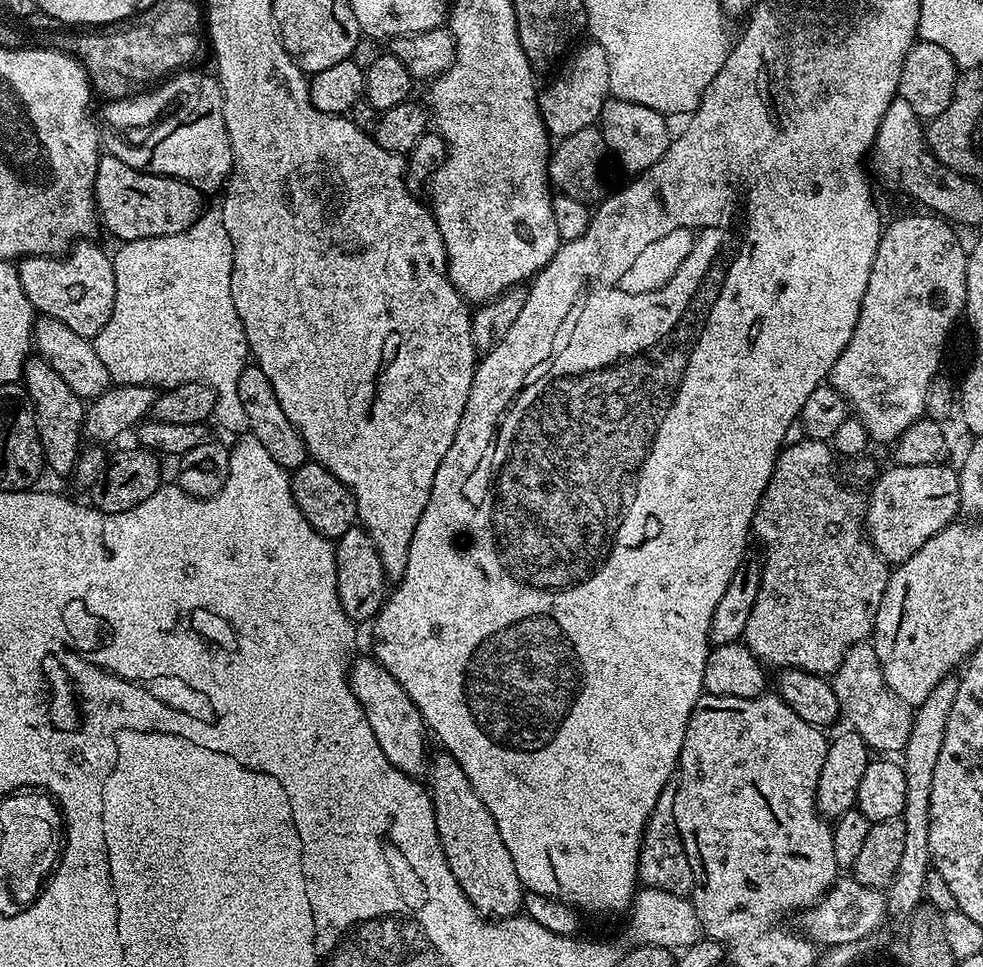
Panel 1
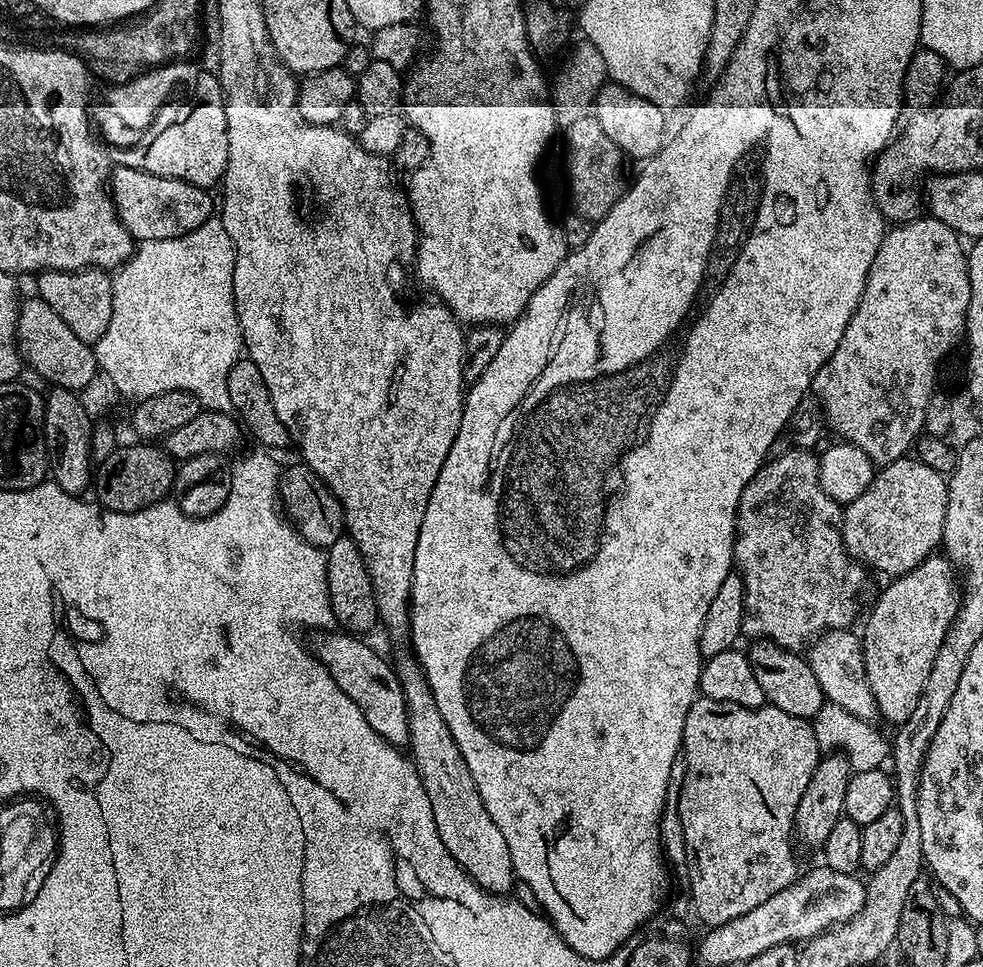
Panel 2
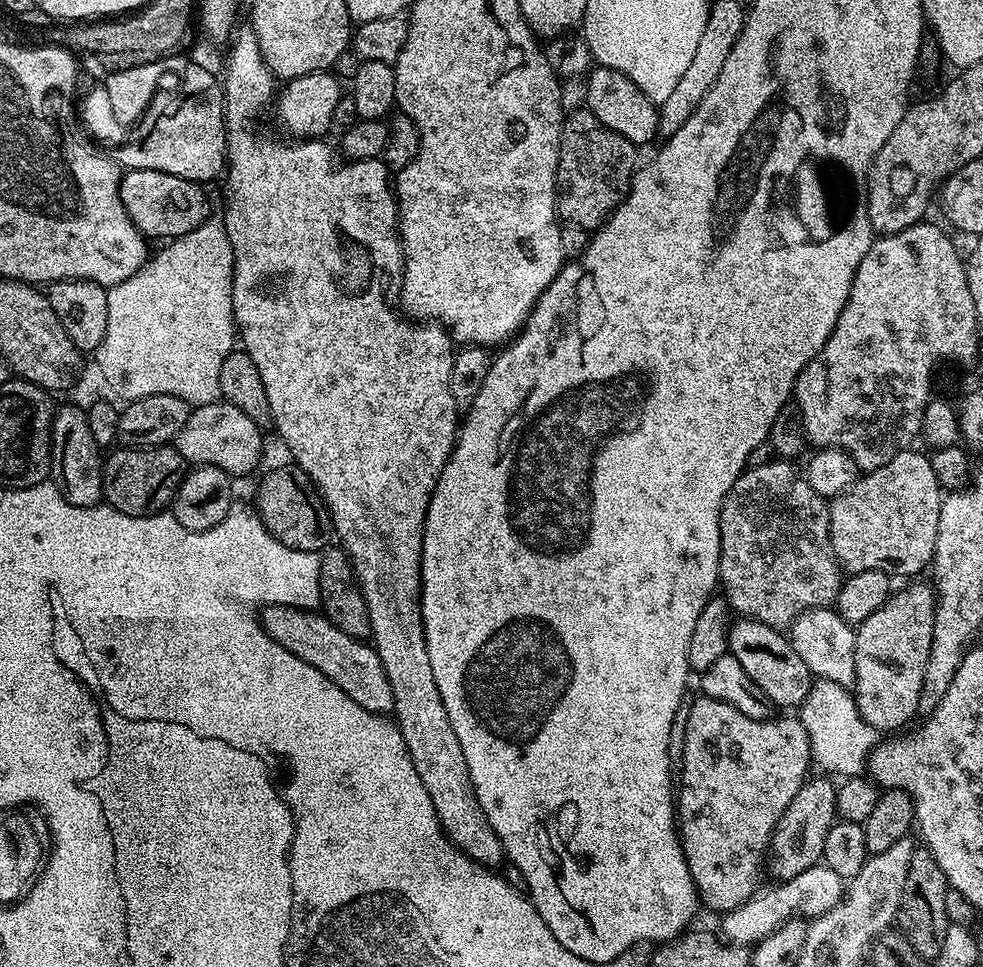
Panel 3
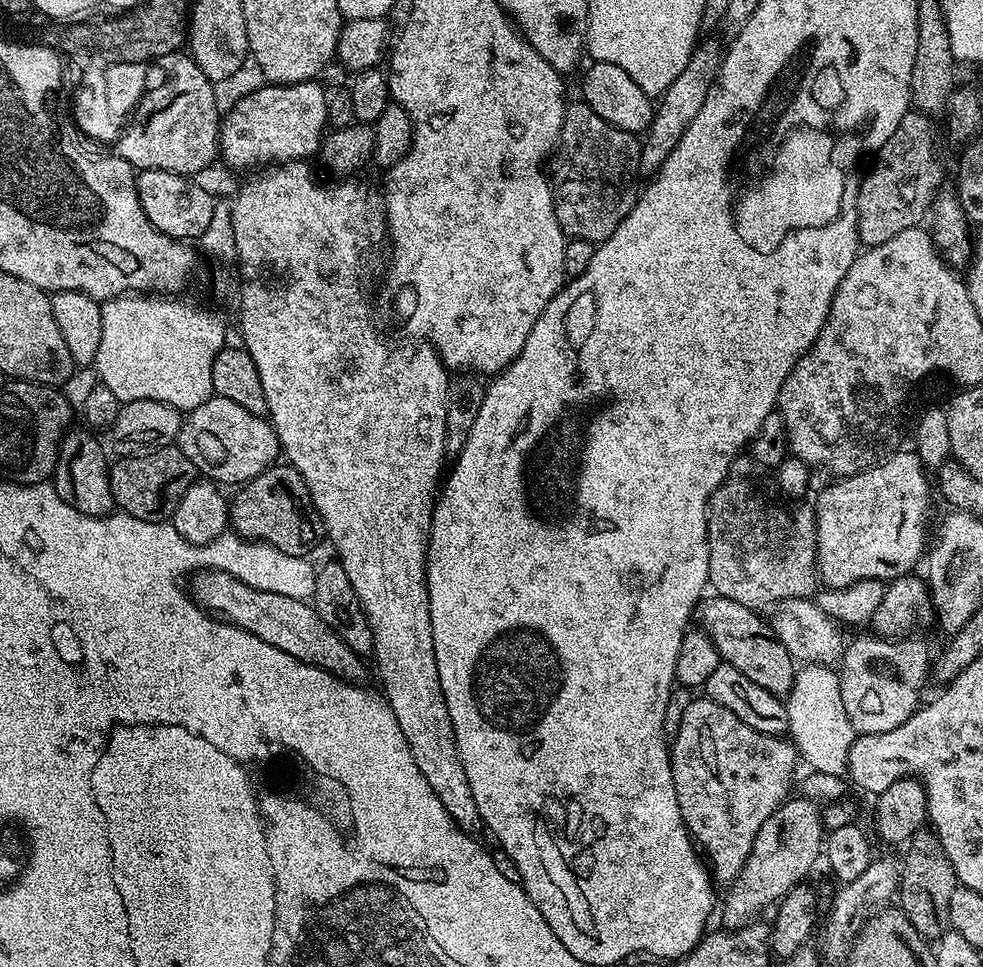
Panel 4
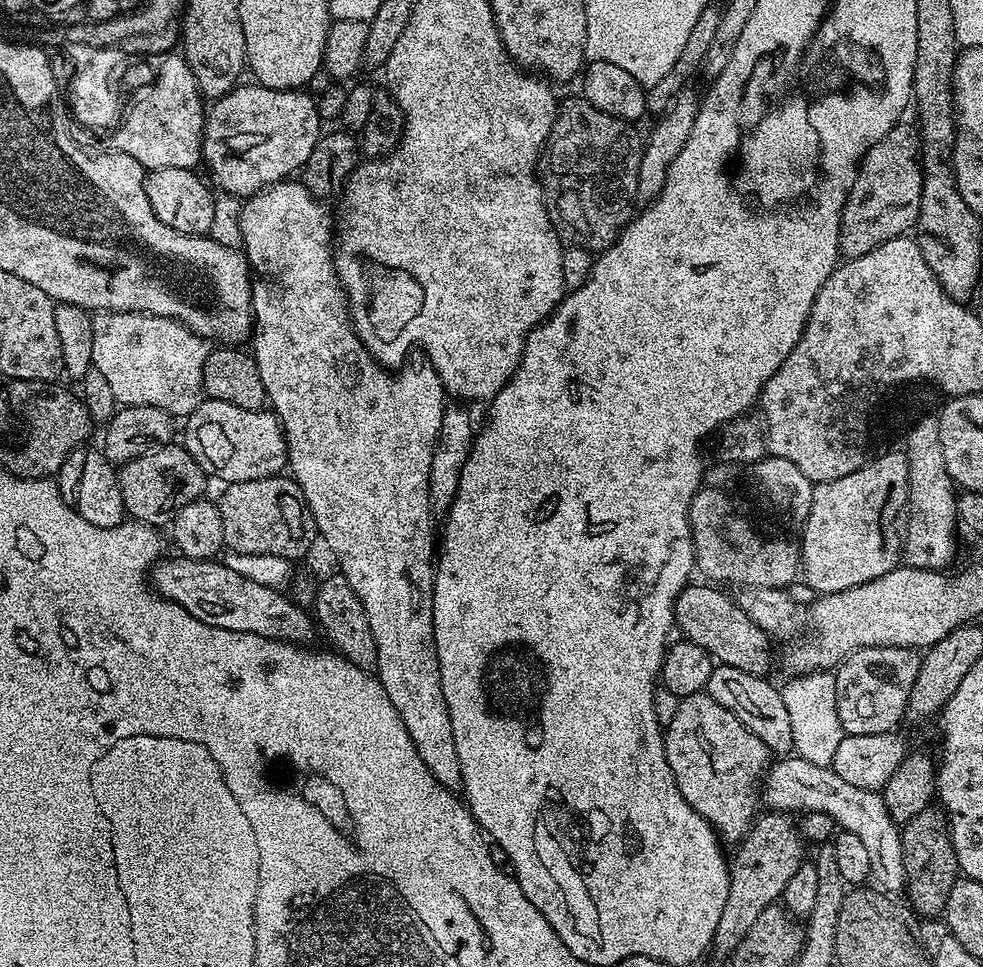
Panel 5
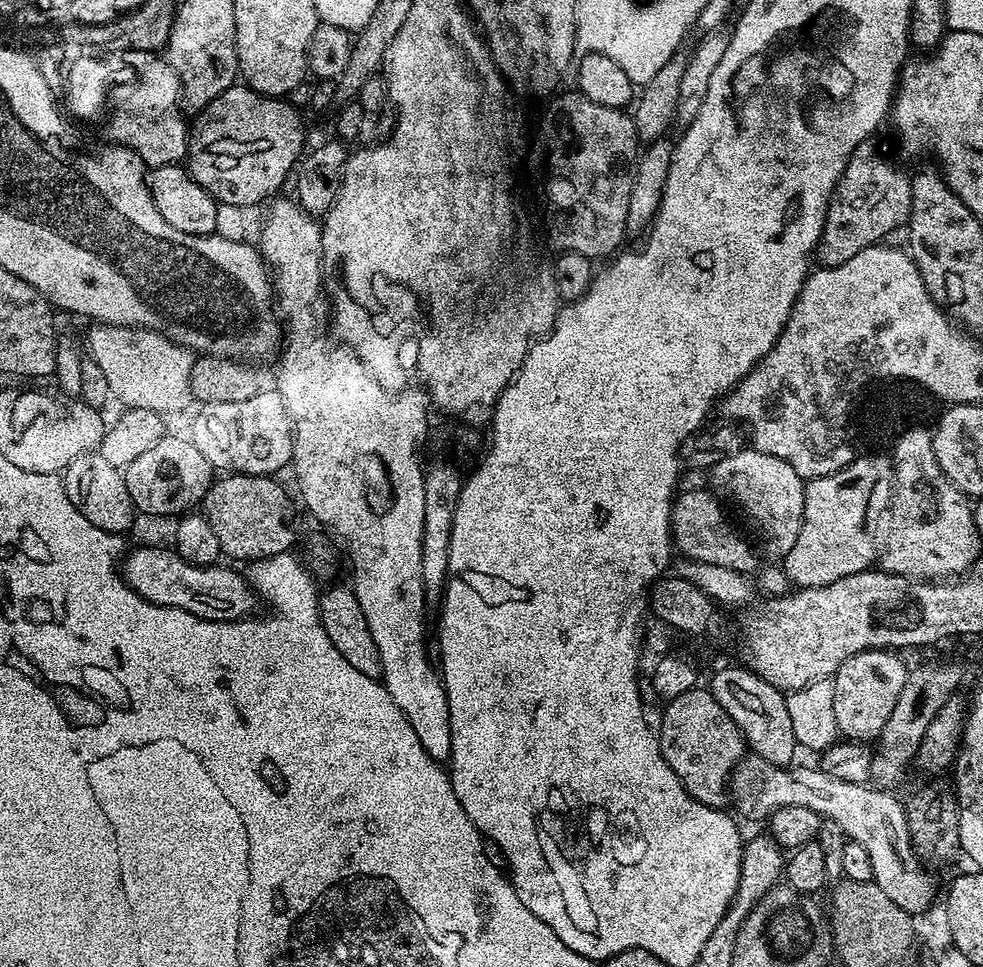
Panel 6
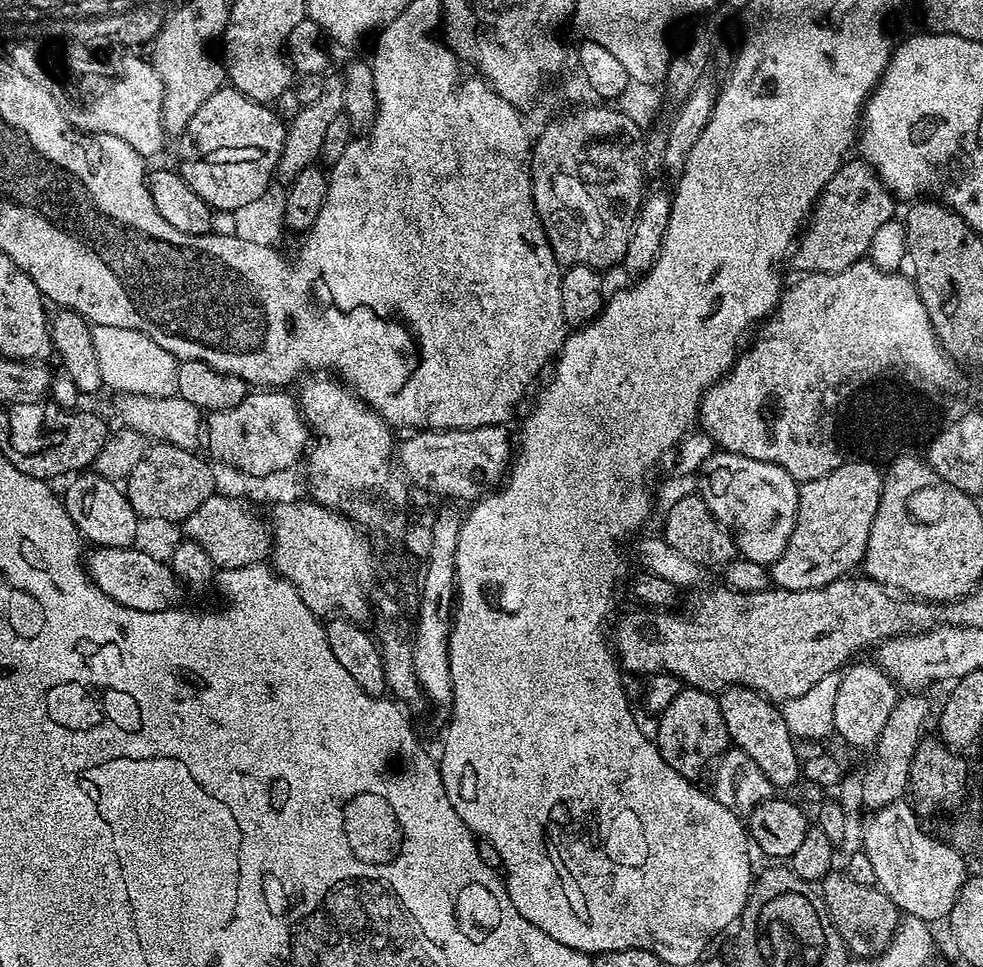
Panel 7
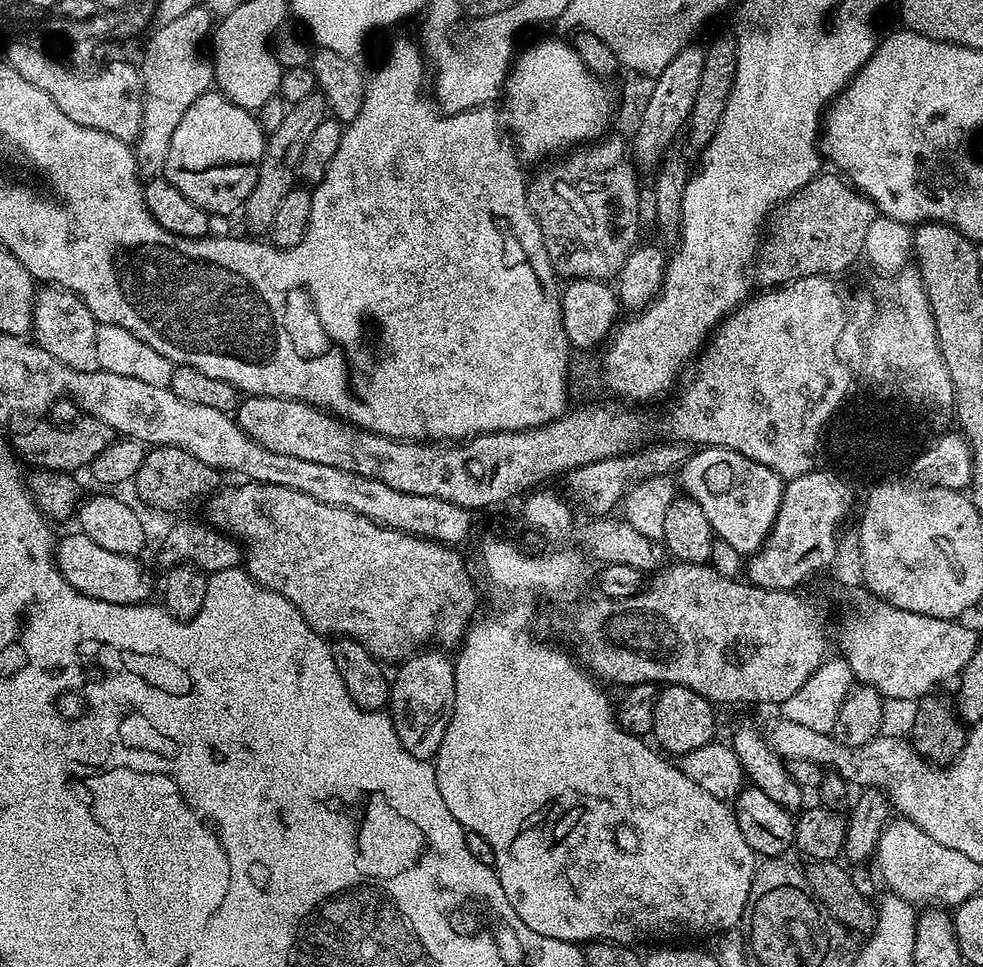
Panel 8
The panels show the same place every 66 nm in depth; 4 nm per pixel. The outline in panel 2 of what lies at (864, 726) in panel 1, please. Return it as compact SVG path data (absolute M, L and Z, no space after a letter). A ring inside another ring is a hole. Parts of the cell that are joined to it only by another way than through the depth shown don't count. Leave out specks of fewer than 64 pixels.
M833 630L824 633L807 649L806 659L814 670L814 678L818 678L818 686L822 686L827 703L842 706L850 714L872 722L878 716L876 703L870 690L870 682L866 678L864 646L861 637L857 633L855 636L854 633L852 630Z

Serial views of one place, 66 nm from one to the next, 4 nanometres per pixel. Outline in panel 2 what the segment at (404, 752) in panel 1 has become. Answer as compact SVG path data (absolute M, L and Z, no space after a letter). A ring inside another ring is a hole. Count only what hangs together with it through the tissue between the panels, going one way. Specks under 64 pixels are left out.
M343 630L324 632L316 636L310 643L310 651L316 659L324 664L324 668L334 678L338 690L362 710L362 718L388 744L404 746L408 743L410 726L408 725L408 711L406 700L402 694L400 680L396 677L396 669L388 664L367 644L367 639L356 634L349 634Z

